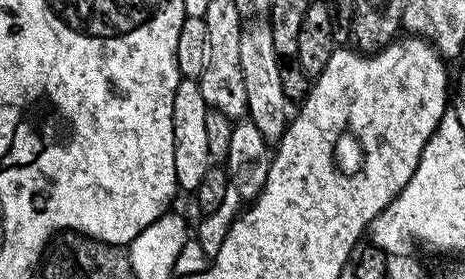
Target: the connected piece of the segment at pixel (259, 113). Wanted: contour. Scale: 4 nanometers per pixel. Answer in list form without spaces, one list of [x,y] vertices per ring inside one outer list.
[[[256,19],[252,23],[250,21],[243,22],[242,32],[240,33],[240,73],[244,73],[244,89],[248,92],[248,105],[246,106],[246,115],[254,122],[256,129],[260,129],[260,133],[268,141],[277,141],[281,139],[282,134],[286,132],[288,126],[288,114],[286,115],[286,106],[288,100],[284,93],[284,85],[280,85],[280,60],[276,49],[272,45],[272,29],[269,22]]]

